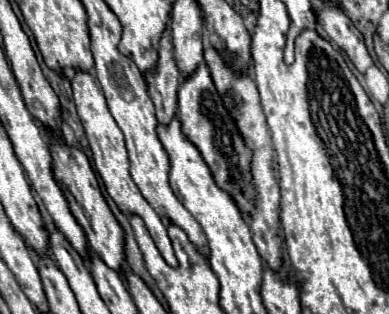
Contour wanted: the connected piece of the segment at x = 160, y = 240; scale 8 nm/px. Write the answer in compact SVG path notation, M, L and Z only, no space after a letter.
M76 71L72 75L72 91L74 91L74 103L76 103L76 109L78 109L78 117L84 125L84 131L86 131L86 137L88 137L88 143L90 143L90 149L94 153L94 165L104 181L104 187L108 191L108 195L114 199L114 203L118 205L118 209L124 213L124 215L138 215L142 217L150 237L154 239L158 251L162 253L164 261L172 267L178 265L176 261L176 255L174 255L174 249L172 249L172 241L168 241L168 231L166 231L166 225L162 223L162 219L158 217L158 213L144 201L144 197L140 197L140 191L136 189L136 185L132 185L132 177L128 177L128 153L124 149L124 135L120 133L120 127L116 125L114 117L108 113L108 105L104 101L104 95L102 91L98 89L96 85L96 79L92 73L82 73L82 71Z

